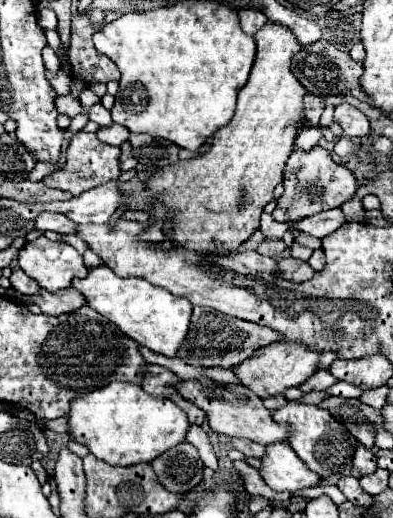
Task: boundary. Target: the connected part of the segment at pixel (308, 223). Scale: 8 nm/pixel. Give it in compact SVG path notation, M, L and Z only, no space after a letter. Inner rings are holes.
M333 208L333 210L325 210L325 212L319 212L319 214L289 222L289 226L293 226L299 232L311 234L315 238L325 238L331 232L335 232L335 228L339 228L343 222L345 222L343 212L339 208Z

